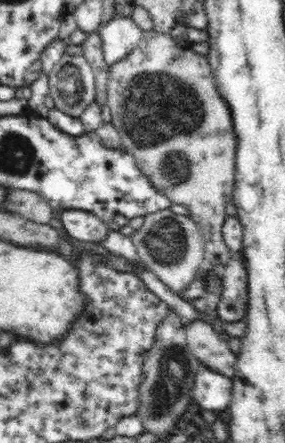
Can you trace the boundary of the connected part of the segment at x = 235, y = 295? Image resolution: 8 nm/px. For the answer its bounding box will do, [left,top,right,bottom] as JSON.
[217,255,248,322]

